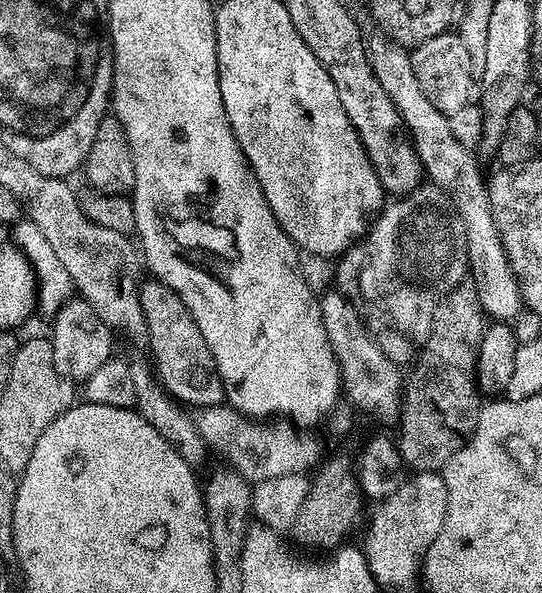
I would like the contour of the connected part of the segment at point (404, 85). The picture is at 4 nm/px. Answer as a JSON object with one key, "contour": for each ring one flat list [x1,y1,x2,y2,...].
{"contour":[[378,35,372,40,370,37,365,44,369,53,371,69,381,90,385,90,385,94,389,94,393,106,399,112,399,120,415,149,415,153,419,156,419,163,423,165,426,179,430,183,438,184,441,191,451,197,455,210,459,213,461,236,465,241,465,248,467,244,467,260,471,263,470,283,477,290,483,311,495,322,514,321,524,311,523,296,519,293,519,284,515,281,515,275,509,266,509,258,505,254,505,246,501,242,499,231,493,222,493,210,489,206,489,194,487,193,487,180,479,173,479,164,475,161,476,153,465,150,465,146,461,146,461,142,457,142,457,138,453,138,453,130,449,130,447,116,441,110,437,110,437,106,433,106,433,102,423,93,423,88,413,72,408,49,402,44,395,43,386,35]]}

